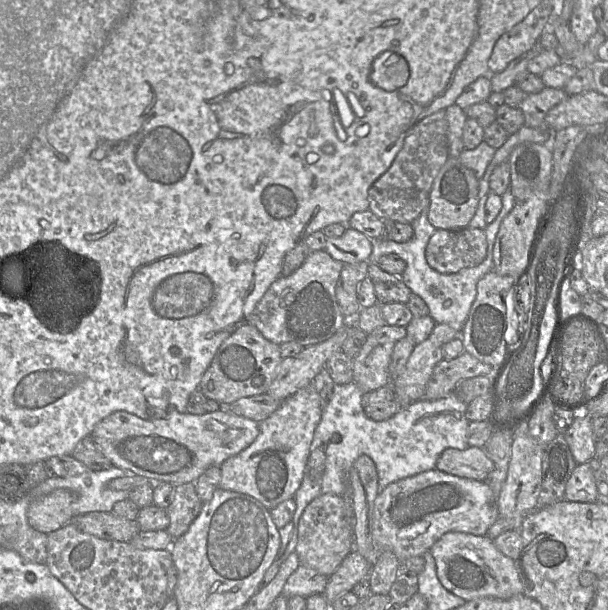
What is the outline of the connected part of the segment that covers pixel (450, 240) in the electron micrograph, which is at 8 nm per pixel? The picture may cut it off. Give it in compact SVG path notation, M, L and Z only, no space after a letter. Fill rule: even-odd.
M437 229L426 246L425 257L431 268L443 274L478 266L487 253L483 229Z

